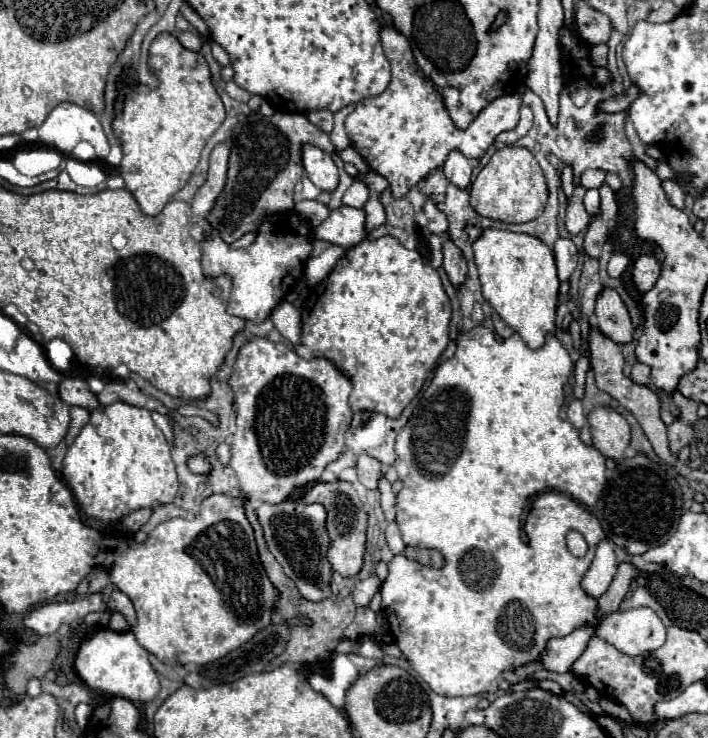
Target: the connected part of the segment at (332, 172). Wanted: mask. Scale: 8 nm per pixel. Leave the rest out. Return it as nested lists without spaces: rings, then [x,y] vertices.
[[[303,146],[303,166],[309,174],[309,180],[325,190],[325,192],[333,192],[339,184],[339,168],[335,166],[335,162],[331,160],[331,156],[327,152],[323,152],[317,146]]]

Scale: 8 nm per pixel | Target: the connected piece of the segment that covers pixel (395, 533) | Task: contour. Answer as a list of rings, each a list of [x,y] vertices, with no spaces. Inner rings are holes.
[[[389,522],[389,524],[387,524],[385,536],[387,536],[387,544],[389,544],[389,548],[393,550],[393,554],[403,554],[405,544],[403,544],[403,540],[401,540],[401,534],[399,534],[399,528],[397,528],[395,522]]]

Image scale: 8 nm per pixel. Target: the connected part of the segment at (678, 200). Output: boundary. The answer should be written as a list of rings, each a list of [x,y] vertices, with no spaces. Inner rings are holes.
[[[663,180],[663,190],[665,190],[669,202],[671,202],[675,208],[683,208],[683,206],[685,206],[685,192],[683,192],[683,188],[681,188],[677,182],[673,182],[673,180]]]

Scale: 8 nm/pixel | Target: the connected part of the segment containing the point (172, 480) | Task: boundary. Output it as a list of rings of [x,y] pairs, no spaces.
[[[115,402],[91,412],[91,420],[63,458],[63,476],[87,516],[115,522],[133,510],[173,502],[179,482],[169,448],[149,410]]]

